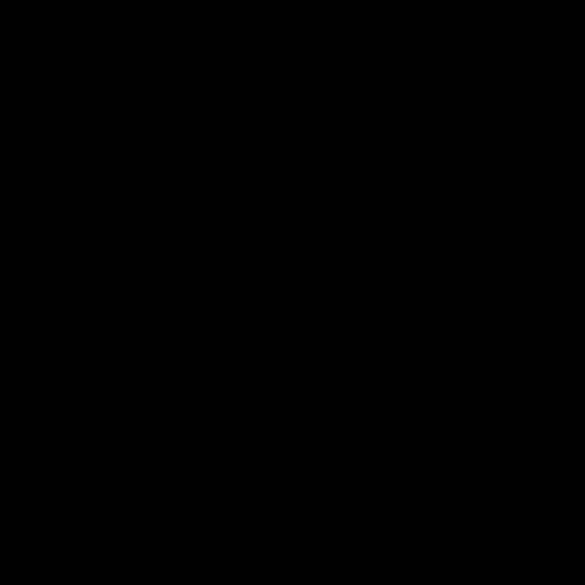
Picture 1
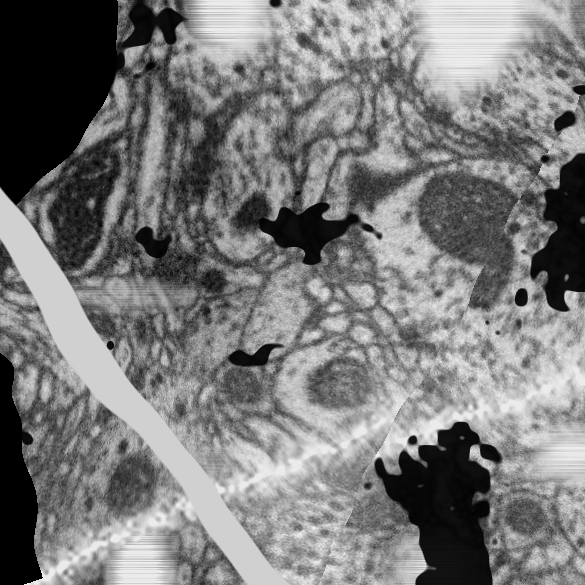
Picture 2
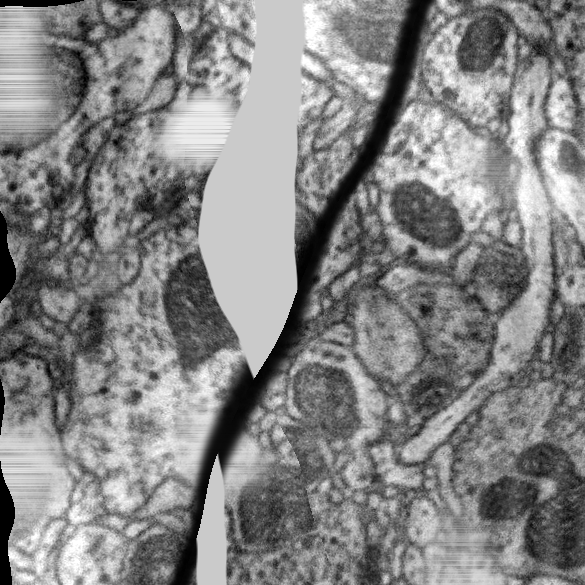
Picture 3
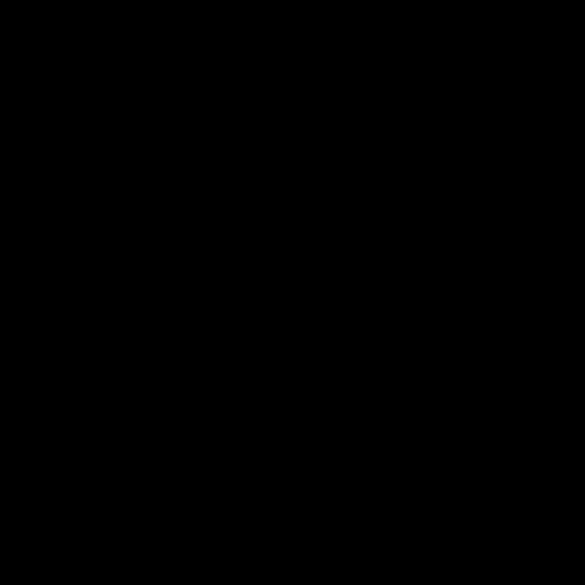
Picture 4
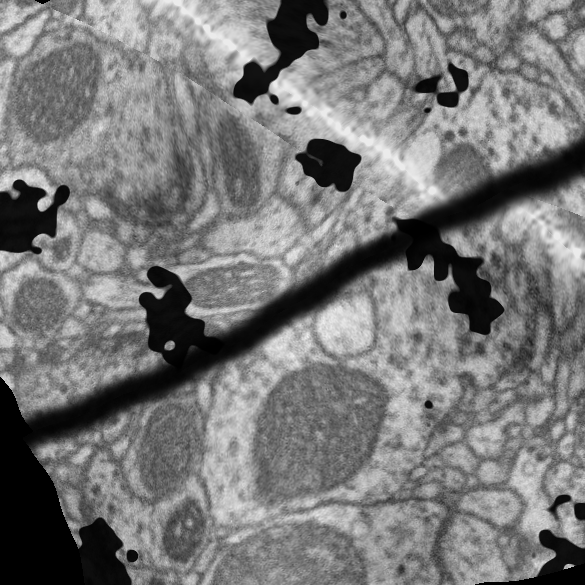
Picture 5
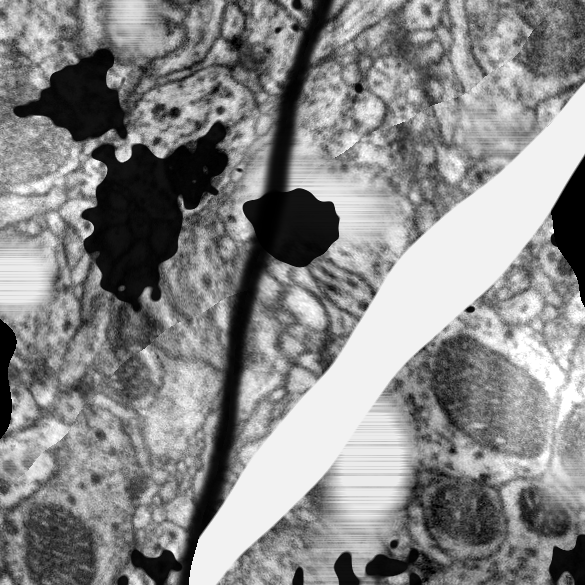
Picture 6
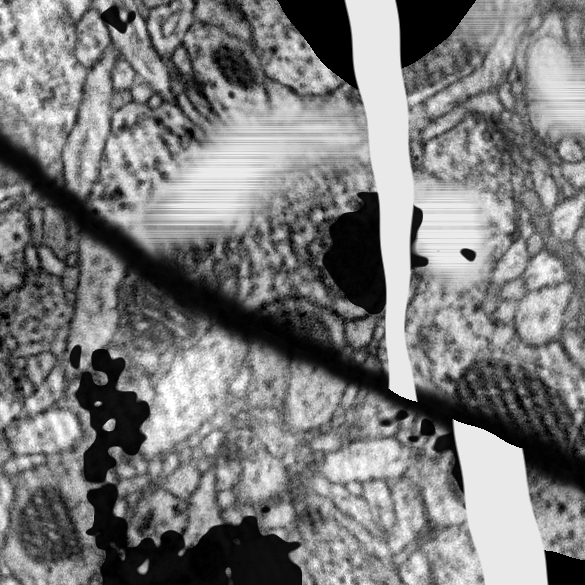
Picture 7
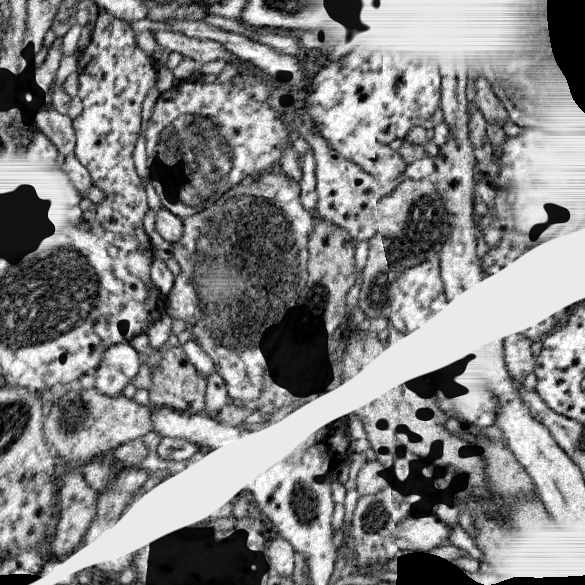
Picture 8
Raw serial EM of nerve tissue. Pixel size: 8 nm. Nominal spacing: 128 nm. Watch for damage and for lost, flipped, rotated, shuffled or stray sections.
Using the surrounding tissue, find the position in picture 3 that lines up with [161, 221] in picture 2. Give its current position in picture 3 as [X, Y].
[522, 211]

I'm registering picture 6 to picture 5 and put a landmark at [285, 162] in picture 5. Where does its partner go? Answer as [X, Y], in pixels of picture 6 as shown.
[166, 300]

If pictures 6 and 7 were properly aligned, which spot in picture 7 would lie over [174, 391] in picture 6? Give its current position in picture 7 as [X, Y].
[217, 337]

